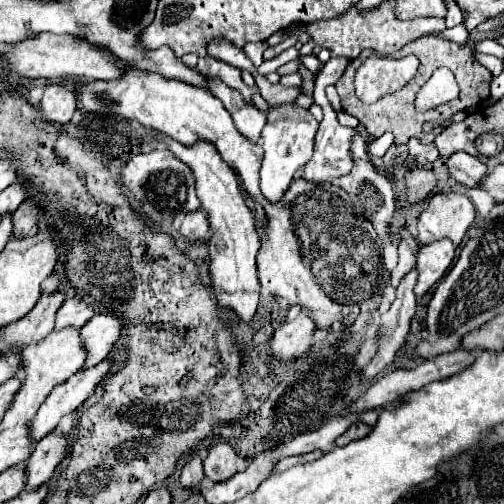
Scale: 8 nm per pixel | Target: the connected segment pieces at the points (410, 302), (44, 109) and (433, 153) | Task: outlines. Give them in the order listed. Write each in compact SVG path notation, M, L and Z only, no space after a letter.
M412 270L410 274L404 276L402 284L396 288L398 298L394 300L392 308L388 312L380 314L378 350L376 350L372 362L368 362L368 366L362 370L362 374L366 378L376 378L394 364L396 354L402 348L404 338L410 330L410 320L416 312L416 296L412 292L414 284L416 284L416 270Z
M62 84L46 86L44 96L40 100L40 112L48 122L68 124L72 114L76 112L76 94Z
M410 138L408 140L408 148L410 148L410 158L418 160L418 162L426 162L432 164L438 158L438 150L434 144L424 144L420 138Z

